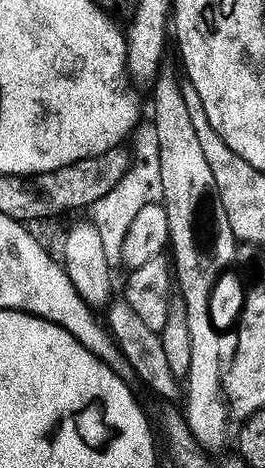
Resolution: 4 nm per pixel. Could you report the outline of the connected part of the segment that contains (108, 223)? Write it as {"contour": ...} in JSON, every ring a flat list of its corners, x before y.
{"contour":[[149,121,138,124,132,132,132,141,131,155,134,163,128,168,125,177,89,209,90,222,101,235,101,241,106,251,105,259,112,267,118,266,122,262,119,251,122,249,122,241,135,214,145,204,160,202,164,193,161,184,160,149,157,147,157,131,154,124]]}

